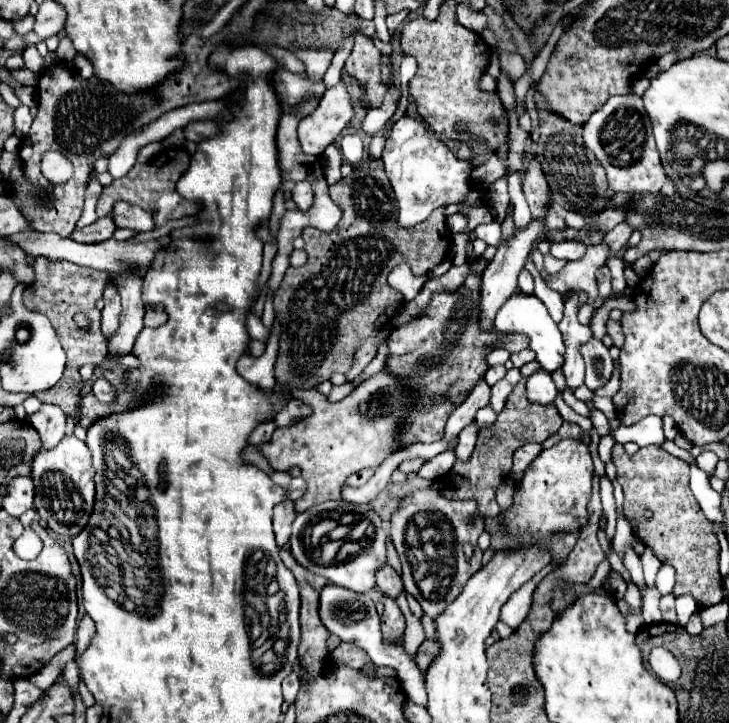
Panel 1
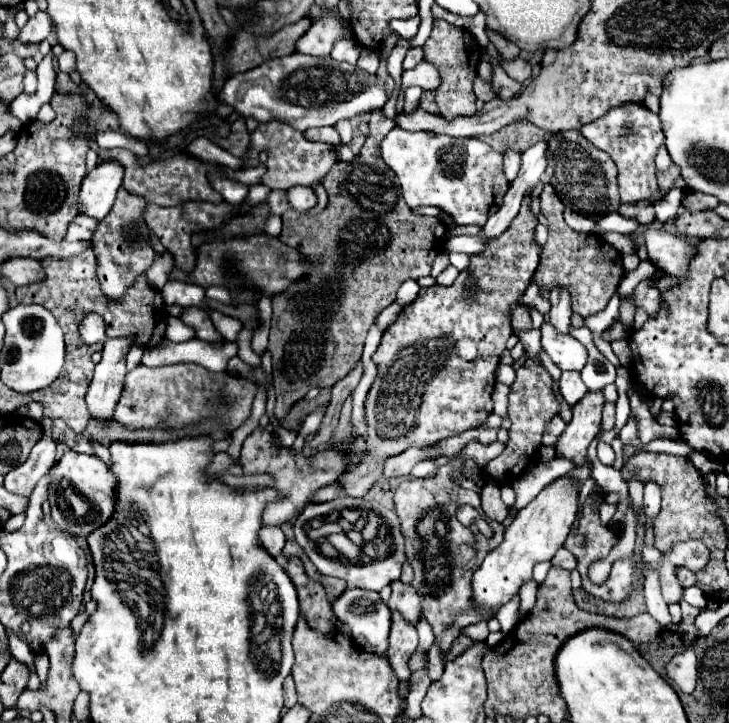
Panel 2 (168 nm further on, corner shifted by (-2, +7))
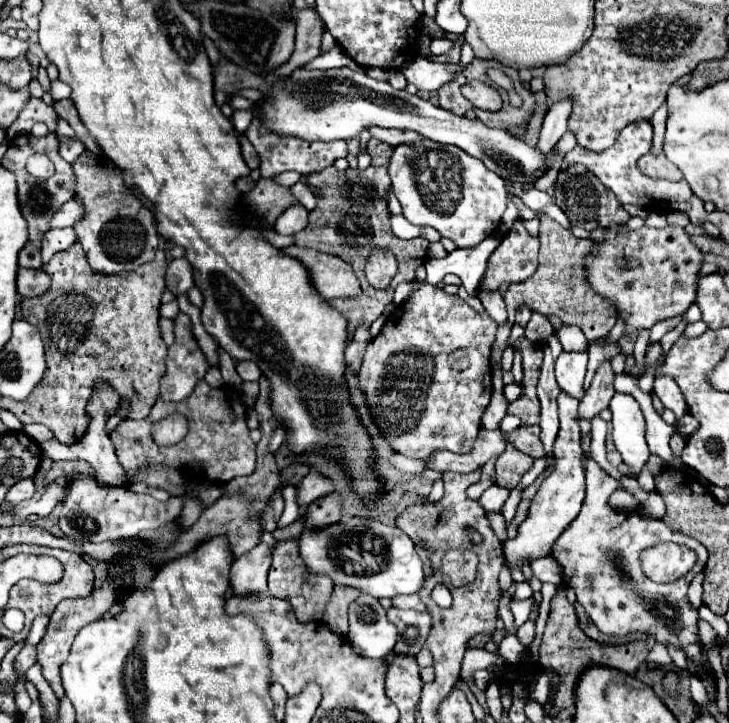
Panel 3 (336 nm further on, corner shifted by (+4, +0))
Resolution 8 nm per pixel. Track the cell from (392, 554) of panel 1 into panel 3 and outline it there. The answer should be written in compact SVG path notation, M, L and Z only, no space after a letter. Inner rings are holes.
M398 595L392 599L392 603L400 609L416 609L416 611L426 611L424 603L418 599L418 595Z

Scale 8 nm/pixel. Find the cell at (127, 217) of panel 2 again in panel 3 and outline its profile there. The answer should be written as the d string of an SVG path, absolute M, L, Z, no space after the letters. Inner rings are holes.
M84 151L72 167L78 183L76 195L86 205L86 217L76 223L74 229L92 271L100 275L116 275L150 263L158 251L154 215L128 191L122 179L122 171L112 161L90 151Z

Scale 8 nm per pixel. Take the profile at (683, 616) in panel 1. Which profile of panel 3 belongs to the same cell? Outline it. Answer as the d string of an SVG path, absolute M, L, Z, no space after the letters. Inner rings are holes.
M696 575L688 589L688 599L690 599L692 607L696 607L696 609L702 605L702 581L704 581L704 575Z

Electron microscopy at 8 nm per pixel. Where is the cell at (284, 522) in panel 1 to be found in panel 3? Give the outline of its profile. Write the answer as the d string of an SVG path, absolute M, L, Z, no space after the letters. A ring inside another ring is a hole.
M258 543L252 551L240 555L240 559L234 561L230 581L238 597L244 597L248 593L268 593L266 577L272 565L272 551L272 545Z

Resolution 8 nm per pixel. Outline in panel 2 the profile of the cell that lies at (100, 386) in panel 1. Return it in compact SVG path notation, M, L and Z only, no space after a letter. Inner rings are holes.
M170 364L170 366L138 366L126 374L126 388L114 412L114 420L132 430L140 428L182 428L202 420L220 420L226 432L234 432L250 418L256 384L230 374L212 374L200 364Z

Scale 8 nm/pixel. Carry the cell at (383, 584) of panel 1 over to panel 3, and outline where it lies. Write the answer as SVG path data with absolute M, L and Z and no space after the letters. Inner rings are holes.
M390 607L386 615L388 621L398 629L398 643L394 649L398 653L416 655L424 647L424 641L432 627L430 615L426 611L406 611L398 607Z

